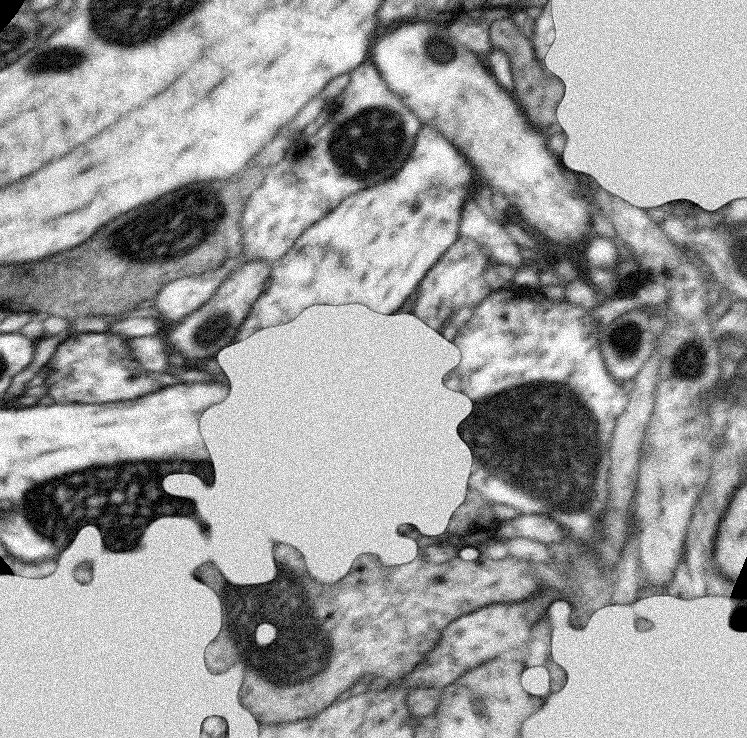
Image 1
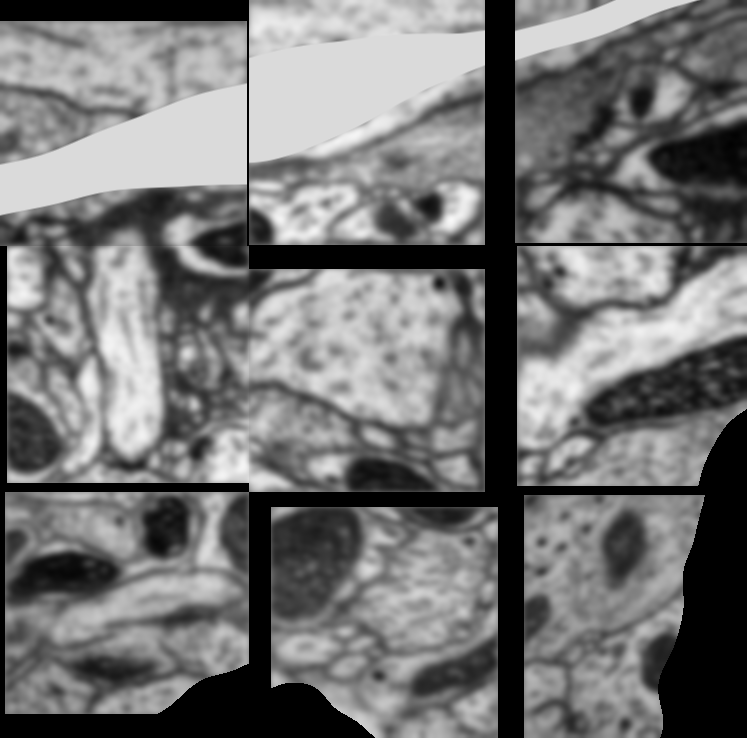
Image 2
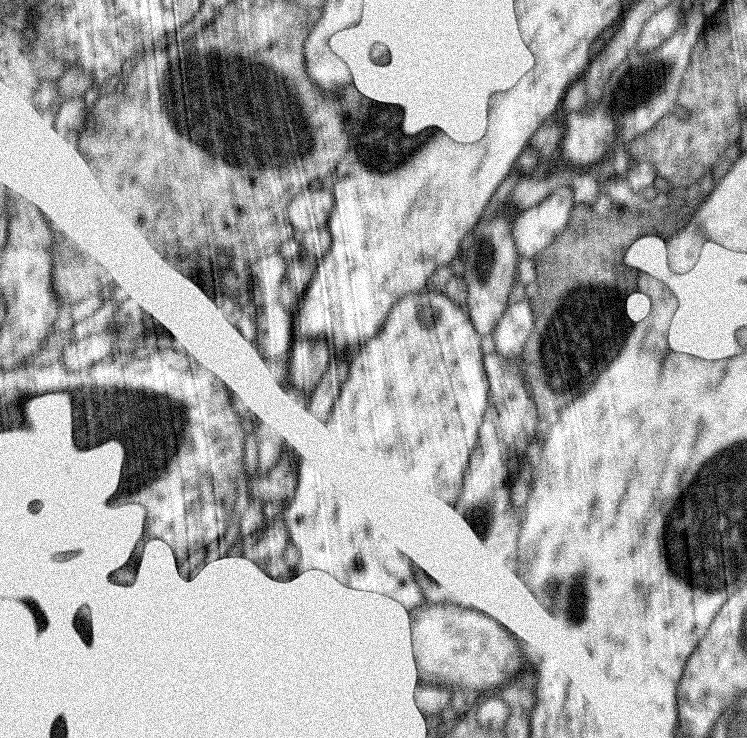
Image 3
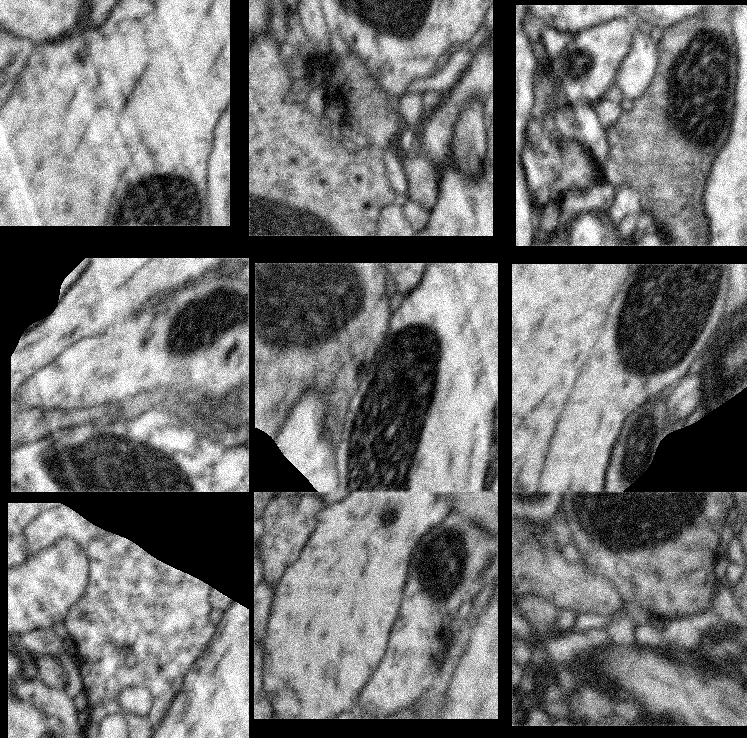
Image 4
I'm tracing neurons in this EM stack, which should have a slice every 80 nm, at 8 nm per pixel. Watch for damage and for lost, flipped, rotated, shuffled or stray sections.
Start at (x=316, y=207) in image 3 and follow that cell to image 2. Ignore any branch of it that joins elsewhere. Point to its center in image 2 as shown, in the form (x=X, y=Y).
(x=577, y=445)

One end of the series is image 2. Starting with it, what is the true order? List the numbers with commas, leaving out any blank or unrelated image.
2, 1, 4, 3

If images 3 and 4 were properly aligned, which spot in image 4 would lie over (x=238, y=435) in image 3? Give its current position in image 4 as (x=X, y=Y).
(x=464, y=32)

